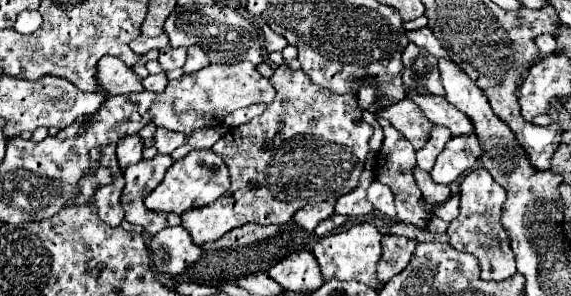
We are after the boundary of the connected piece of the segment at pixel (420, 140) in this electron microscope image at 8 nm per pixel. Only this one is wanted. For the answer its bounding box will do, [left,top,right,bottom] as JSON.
[382,99,432,149]

